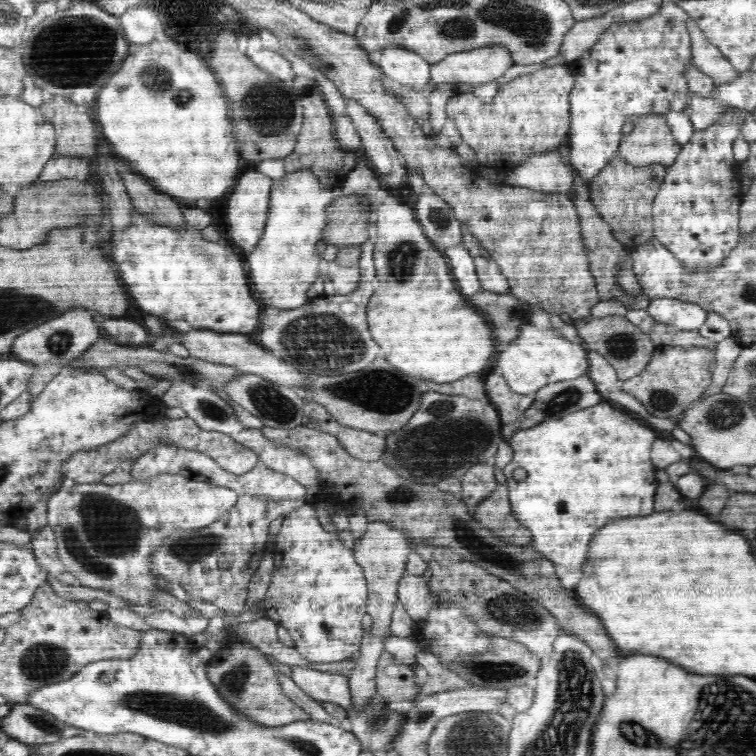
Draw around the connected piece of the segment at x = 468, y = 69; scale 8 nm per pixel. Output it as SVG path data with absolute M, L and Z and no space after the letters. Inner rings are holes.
M498 46L452 53L446 55L440 62L430 65L430 80L423 93L429 102L431 93L440 84L454 84L456 86L458 84L481 85L500 78L512 65L514 64L511 60L511 54L507 52L507 49Z

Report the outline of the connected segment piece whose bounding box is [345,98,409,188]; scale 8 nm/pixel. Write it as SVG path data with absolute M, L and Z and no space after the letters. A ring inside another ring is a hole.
M345 98L346 114L352 118L356 131L361 138L361 151L365 159L372 162L375 174L382 185L407 186L408 170L402 153L394 147L392 139L384 134L376 117L366 113L364 107L352 98Z

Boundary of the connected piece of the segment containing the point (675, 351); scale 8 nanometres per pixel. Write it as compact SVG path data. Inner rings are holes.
M659 346L645 370L624 381L622 390L636 397L652 416L673 419L686 411L693 402L700 400L703 392L711 385L715 357L715 349L704 346Z

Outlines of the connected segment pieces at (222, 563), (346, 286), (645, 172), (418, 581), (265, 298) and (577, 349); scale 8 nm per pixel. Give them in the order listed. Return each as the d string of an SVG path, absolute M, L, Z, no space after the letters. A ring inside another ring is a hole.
M240 495L236 504L222 514L221 518L198 530L176 530L167 536L161 545L152 553L151 572L171 582L178 582L184 587L186 595L218 606L226 614L239 615L244 611L248 584L254 572L260 566L260 560L270 550L268 534L270 524L279 516L286 516L306 504L306 499L272 500L260 495Z
M336 261L327 263L328 268L324 276L323 295L348 294L354 292L361 283L361 268L354 266L345 266Z
M615 156L600 172L588 181L589 195L594 208L611 228L611 234L631 253L653 234L652 206L665 179L667 165L632 166Z
M405 573L398 585L398 600L405 606L406 611L414 622L427 617L428 601L431 590L428 588L429 579L423 575Z
M309 167L274 178L271 188L262 242L246 256L249 282L258 300L264 304L281 310L296 309L310 300L308 290L318 278L321 266L316 244L324 238L328 224L326 209L330 202L342 197L342 189L340 185L325 185L324 180Z
M528 324L524 328L526 330L518 334L517 340L510 342L498 356L498 369L512 391L530 394L551 383L570 381L588 374L589 353L583 345L567 340L553 327L541 330Z

